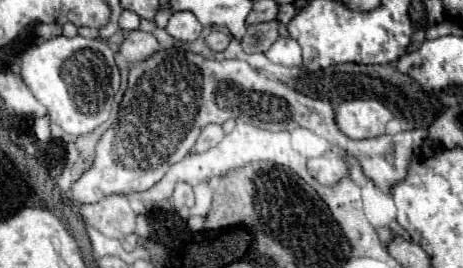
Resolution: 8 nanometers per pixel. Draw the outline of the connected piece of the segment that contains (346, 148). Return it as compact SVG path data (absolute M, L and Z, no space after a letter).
M179 47L159 49L145 61L131 67L127 91L119 105L119 121L109 127L99 143L97 157L89 171L71 187L75 203L97 203L107 195L127 195L151 189L171 165L179 163L195 145L201 129L209 123L245 117L255 123L269 125L271 131L305 127L327 139L333 149L355 157L363 173L385 193L407 175L407 163L413 151L427 139L425 129L413 129L397 135L381 135L379 139L349 139L335 121L335 109L325 99L313 99L289 89L279 79L269 79L245 61L207 59Z

